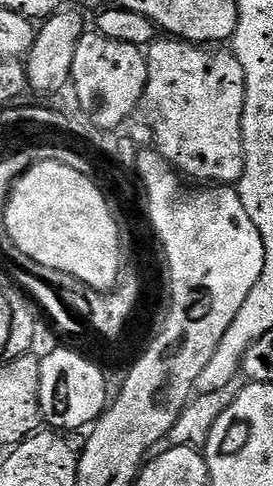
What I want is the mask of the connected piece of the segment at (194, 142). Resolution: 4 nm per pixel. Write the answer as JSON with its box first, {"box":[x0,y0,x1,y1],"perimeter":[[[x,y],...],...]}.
{"box":[143,35,245,186],"perimeter":[[[161,35],[145,49],[145,62],[147,87],[143,105],[149,108],[149,121],[153,124],[152,144],[161,158],[190,182],[236,186],[245,170],[241,126],[245,106],[245,72],[232,48],[199,45]]]}

